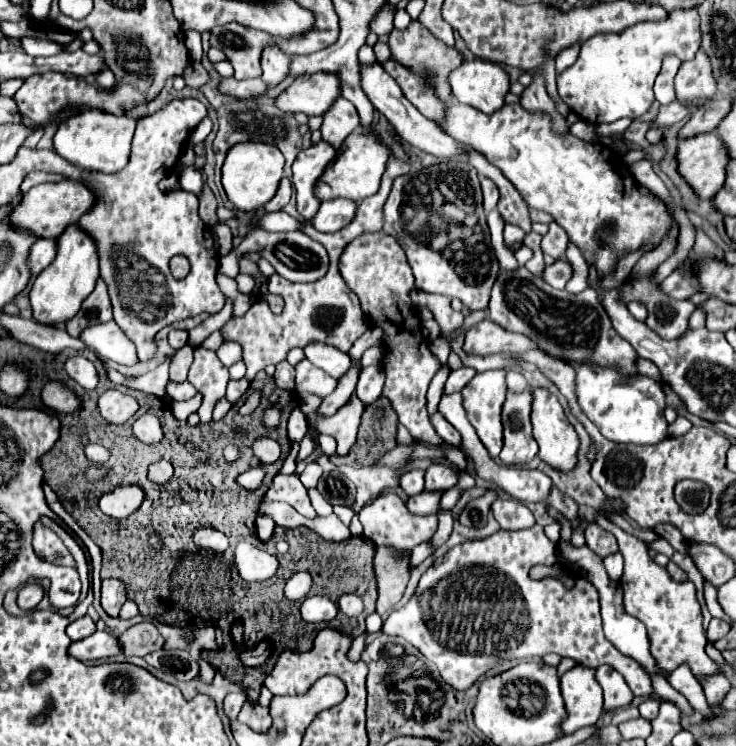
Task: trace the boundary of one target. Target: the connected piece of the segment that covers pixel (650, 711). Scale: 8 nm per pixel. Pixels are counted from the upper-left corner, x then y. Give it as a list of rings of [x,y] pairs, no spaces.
[[[647,698],[639,704],[639,714],[645,718],[645,720],[653,720],[659,712],[659,700],[657,698]]]

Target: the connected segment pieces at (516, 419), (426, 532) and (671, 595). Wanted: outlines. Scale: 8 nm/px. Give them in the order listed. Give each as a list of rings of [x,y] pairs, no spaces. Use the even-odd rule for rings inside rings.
[[[531,388],[523,392],[507,392],[501,420],[503,420],[503,450],[499,454],[501,462],[507,466],[527,464],[537,454],[537,442],[533,438],[531,426]]]
[[[393,492],[379,494],[375,500],[367,502],[359,512],[359,520],[363,524],[363,536],[367,540],[371,540],[375,546],[377,544],[389,544],[395,548],[413,548],[419,542],[429,540],[435,534],[437,524],[439,524],[437,514],[427,514],[427,516],[411,514],[407,504]]]
[[[607,498],[607,502],[595,512],[593,522],[617,538],[619,550],[625,558],[625,572],[621,578],[621,588],[625,592],[627,614],[635,616],[637,620],[641,620],[645,624],[645,628],[649,632],[649,640],[651,640],[651,654],[657,660],[659,668],[663,668],[665,672],[673,672],[679,664],[687,662],[695,676],[719,674],[717,664],[713,664],[713,660],[705,654],[707,638],[705,638],[705,632],[701,626],[701,608],[695,598],[695,586],[689,580],[681,582],[681,584],[675,582],[669,576],[667,568],[655,564],[655,560],[649,556],[649,548],[643,540],[625,532],[623,528],[613,524],[611,518],[607,518],[609,514],[625,514],[625,508],[627,506],[623,504],[623,500]]]

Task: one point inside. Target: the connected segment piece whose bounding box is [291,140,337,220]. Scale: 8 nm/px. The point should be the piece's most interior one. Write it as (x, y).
(309, 164)

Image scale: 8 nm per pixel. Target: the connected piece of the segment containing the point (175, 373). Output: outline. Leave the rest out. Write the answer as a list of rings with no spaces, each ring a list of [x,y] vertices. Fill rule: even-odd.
[[[183,346],[181,350],[177,350],[171,360],[171,368],[169,368],[171,380],[175,380],[175,382],[187,380],[187,372],[189,372],[191,362],[193,362],[193,348],[191,346]]]

